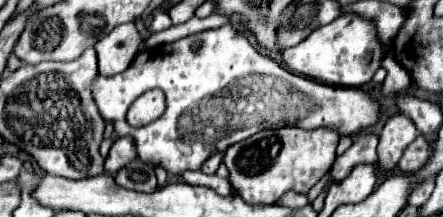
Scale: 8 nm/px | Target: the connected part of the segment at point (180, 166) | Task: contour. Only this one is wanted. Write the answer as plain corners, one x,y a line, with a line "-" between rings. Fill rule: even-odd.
222,26
216,30
204,30
200,34
186,36
178,42
146,48
136,54
128,70
116,76
98,76
94,80
94,102
104,114
106,122
114,122
116,136
132,136
138,146
138,158
150,166
162,166
168,174
180,174
184,170
200,170
200,166
216,152
224,152
228,146
250,138
264,128
298,126
314,130
318,126
334,126
340,134
356,134
378,122
378,104
358,88
330,86
284,70
272,58
260,54
246,36
238,34
234,26
-
150,88
162,88
166,94
166,112
154,124
146,128
132,128
126,122
126,106

